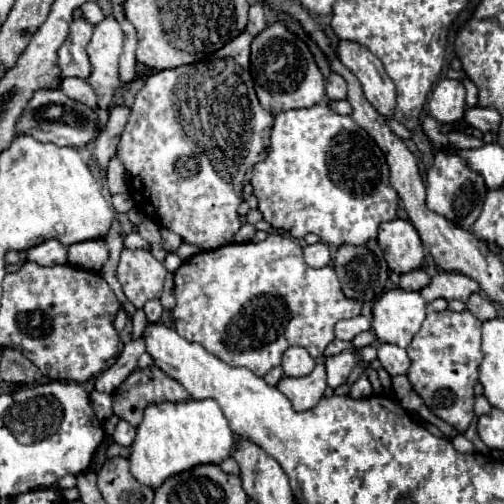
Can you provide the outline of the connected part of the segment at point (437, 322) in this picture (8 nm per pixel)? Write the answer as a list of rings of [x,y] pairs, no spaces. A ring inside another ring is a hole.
[[[427,309],[427,317],[407,347],[411,367],[407,371],[407,379],[411,387],[419,393],[425,405],[459,433],[463,433],[473,421],[473,385],[479,377],[479,363],[483,359],[481,353],[481,321],[469,313],[455,311],[433,311]]]

